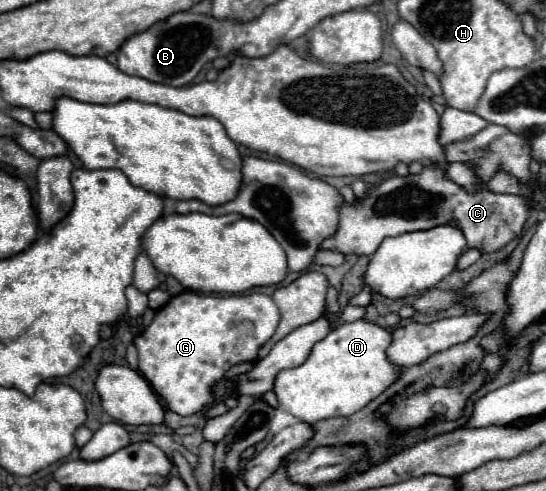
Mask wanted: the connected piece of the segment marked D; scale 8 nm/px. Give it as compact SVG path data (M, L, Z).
M355 320L351 324L333 328L313 346L311 354L301 366L281 370L275 376L273 392L279 400L279 408L291 412L307 424L355 414L375 400L399 376L399 368L393 368L385 356L389 344L391 334L367 320Z

